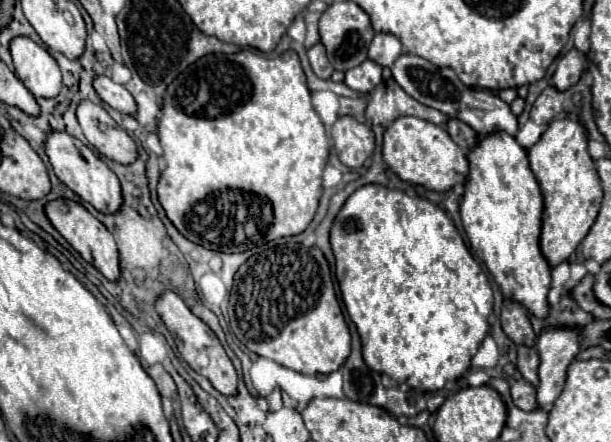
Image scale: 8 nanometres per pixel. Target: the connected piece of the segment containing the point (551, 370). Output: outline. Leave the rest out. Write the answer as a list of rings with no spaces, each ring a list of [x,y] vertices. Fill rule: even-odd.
[[[547,330],[539,336],[537,350],[541,358],[537,406],[543,410],[547,404],[553,404],[561,394],[565,384],[565,370],[579,352],[579,338],[575,330]]]

